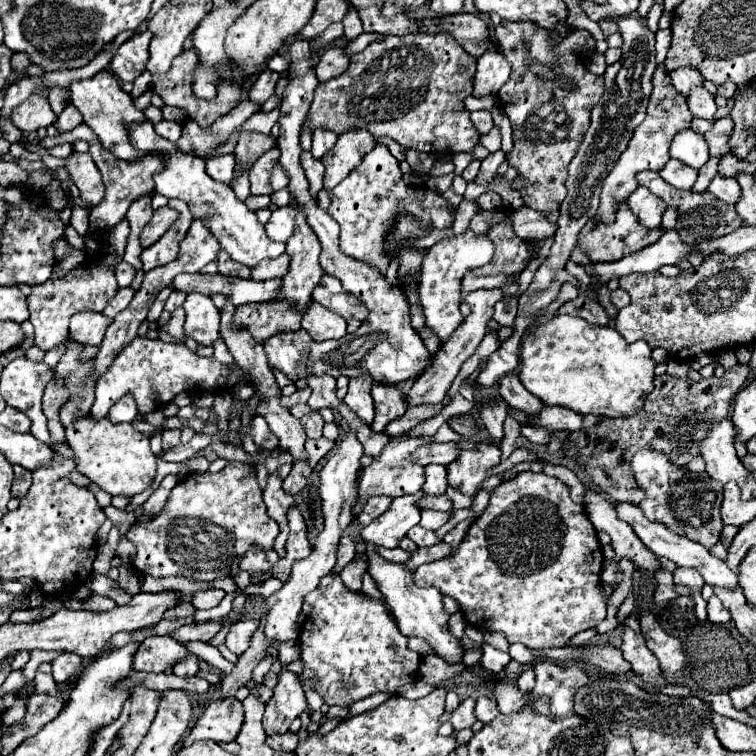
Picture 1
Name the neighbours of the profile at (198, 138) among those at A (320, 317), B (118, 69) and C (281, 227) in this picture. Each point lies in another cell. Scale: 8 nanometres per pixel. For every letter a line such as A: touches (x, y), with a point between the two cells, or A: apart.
A: apart
B: apart
C: apart

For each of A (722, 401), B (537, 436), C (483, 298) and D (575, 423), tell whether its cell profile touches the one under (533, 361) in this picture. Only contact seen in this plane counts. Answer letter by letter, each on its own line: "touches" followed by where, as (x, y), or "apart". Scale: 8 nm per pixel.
A: touches (625, 415)
B: apart
C: apart
D: touches (565, 407)

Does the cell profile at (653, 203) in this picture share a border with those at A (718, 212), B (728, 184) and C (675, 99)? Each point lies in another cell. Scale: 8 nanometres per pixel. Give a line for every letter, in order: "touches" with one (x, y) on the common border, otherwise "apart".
A: touches (654, 194)
B: apart
C: touches (631, 193)

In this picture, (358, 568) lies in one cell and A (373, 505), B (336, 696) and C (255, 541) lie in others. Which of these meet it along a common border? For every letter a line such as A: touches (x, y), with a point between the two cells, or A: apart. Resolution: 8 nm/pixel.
A: apart
B: touches (346, 585)
C: apart

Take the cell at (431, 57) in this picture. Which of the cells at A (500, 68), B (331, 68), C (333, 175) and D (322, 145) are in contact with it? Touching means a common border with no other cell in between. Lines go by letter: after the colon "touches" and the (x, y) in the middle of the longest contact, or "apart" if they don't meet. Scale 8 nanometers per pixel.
A: touches (474, 76)
B: touches (339, 73)
C: touches (360, 128)
D: touches (330, 129)

